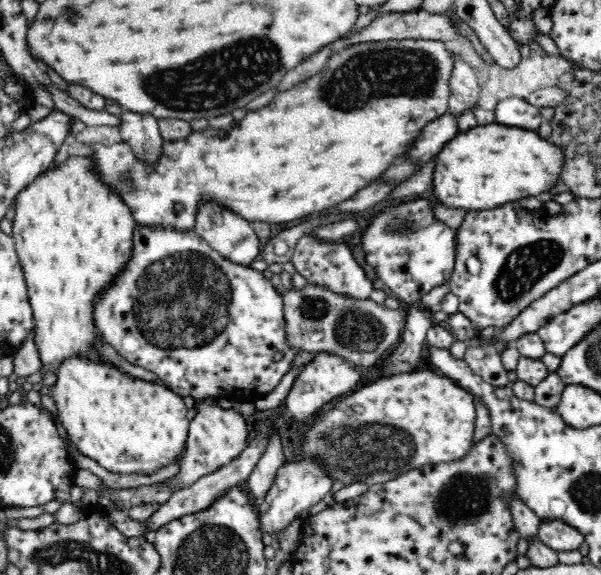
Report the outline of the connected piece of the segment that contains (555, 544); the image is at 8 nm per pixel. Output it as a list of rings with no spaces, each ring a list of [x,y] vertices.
[[[562,520],[541,522],[539,539],[556,553],[579,550],[584,536]]]

